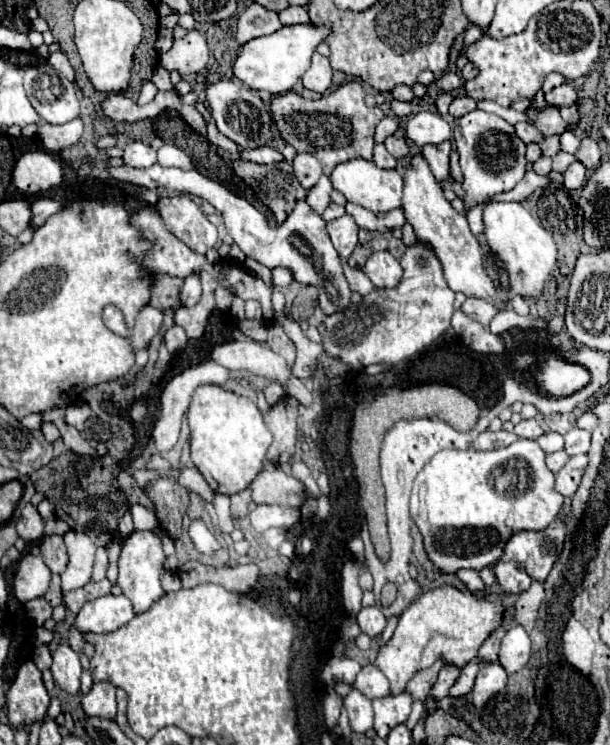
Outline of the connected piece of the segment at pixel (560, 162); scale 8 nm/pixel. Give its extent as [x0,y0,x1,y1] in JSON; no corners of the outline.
[553,152,575,172]

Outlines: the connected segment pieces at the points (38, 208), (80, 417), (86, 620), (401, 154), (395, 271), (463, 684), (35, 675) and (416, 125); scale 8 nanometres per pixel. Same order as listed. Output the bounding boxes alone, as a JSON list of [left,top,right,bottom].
[[31,198,63,228],[65,404,91,430],[75,594,135,634],[385,136,409,160],[361,252,403,288],[447,656,483,698],[7,662,51,728],[407,112,451,146]]

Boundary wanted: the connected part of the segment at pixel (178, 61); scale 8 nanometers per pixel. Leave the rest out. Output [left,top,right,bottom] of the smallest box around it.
[159,28,209,76]

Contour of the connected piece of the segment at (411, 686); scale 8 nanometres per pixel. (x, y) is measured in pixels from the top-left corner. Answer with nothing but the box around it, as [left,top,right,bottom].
[407,660,445,710]

